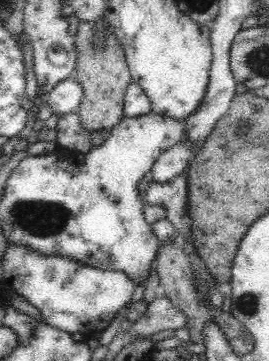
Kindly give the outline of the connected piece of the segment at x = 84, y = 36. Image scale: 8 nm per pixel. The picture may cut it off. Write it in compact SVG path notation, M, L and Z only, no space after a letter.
M82 21L76 32L76 64L73 76L83 89L82 103L76 112L82 121L82 127L91 132L110 130L123 117L124 96L132 77L125 60L121 42L112 33L102 48L95 48L97 34L96 22Z

